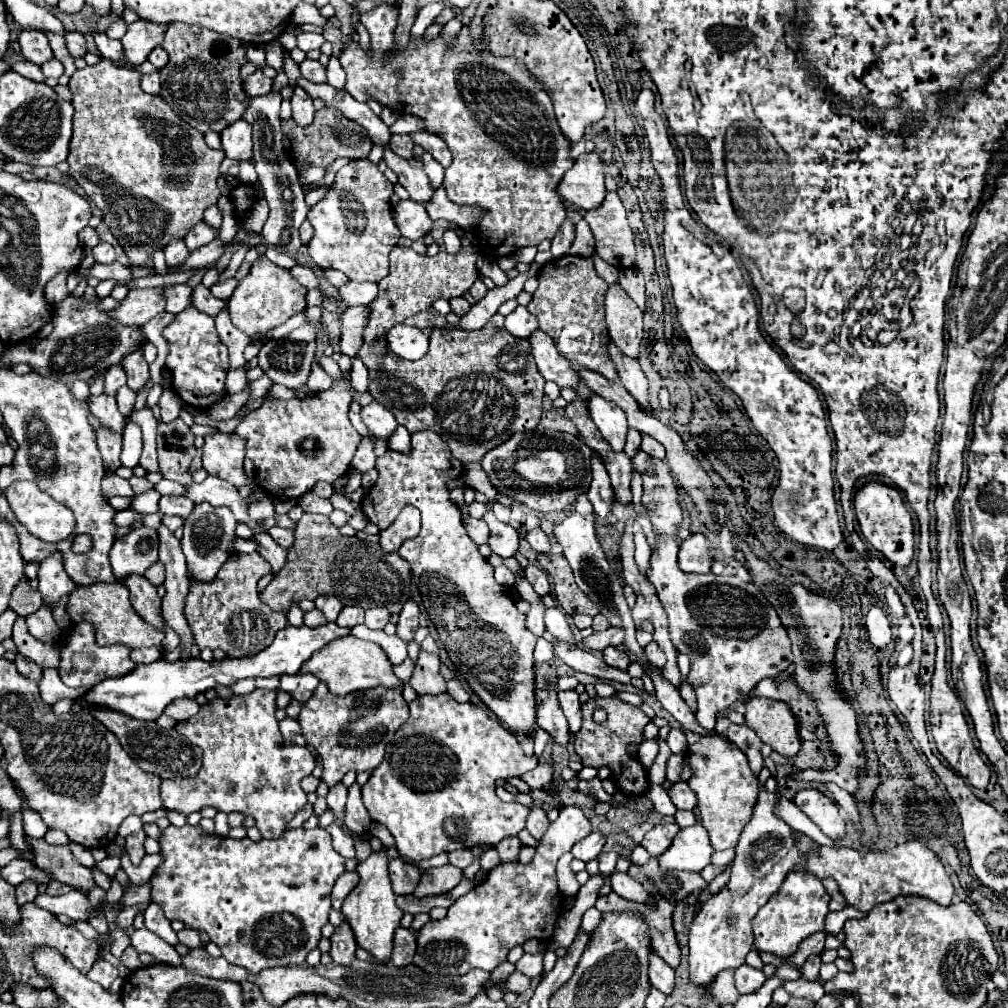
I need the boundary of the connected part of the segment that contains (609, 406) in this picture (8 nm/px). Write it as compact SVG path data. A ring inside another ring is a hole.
M593 395L589 401L589 415L597 429L601 431L603 439L611 445L615 453L623 451L625 441L627 441L627 417L621 407L617 407L611 401L605 401L599 395Z

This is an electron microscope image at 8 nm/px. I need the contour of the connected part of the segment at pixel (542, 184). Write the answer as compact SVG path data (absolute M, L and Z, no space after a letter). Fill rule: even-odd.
M377 5L371 11L359 15L359 21L365 25L371 37L371 53L365 53L355 41L347 45L339 57L347 73L345 89L361 103L375 99L383 107L421 117L425 121L425 131L439 135L447 143L453 155L453 163L445 169L443 181L449 199L457 205L475 205L487 211L481 223L475 227L477 249L483 257L497 261L501 257L509 257L509 253L515 253L521 247L531 247L539 245L543 239L553 239L559 225L565 221L565 205L557 193L557 183L573 167L573 145L565 139L555 119L553 103L543 83L513 57L481 53L465 25L451 43L445 43L441 37L431 41L425 41L423 37L411 37L411 45L407 45L401 57L401 53L393 49L397 19L399 7L393 5ZM389 51L395 53L383 61L385 53Z

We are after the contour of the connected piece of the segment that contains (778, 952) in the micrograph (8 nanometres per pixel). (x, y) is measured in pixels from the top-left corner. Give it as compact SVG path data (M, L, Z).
M793 869L779 891L759 909L753 919L755 947L759 951L769 951L779 959L789 959L799 943L817 931L825 931L825 917L829 913L829 893L825 891L819 877L805 869Z

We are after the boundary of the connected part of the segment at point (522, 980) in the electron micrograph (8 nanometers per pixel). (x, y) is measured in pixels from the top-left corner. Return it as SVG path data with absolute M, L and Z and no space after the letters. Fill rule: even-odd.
M515 971L507 981L507 987L499 987L503 993L507 993L507 991L513 991L513 993L523 993L527 987L529 987L529 977L525 977L523 973L519 973L519 971Z

